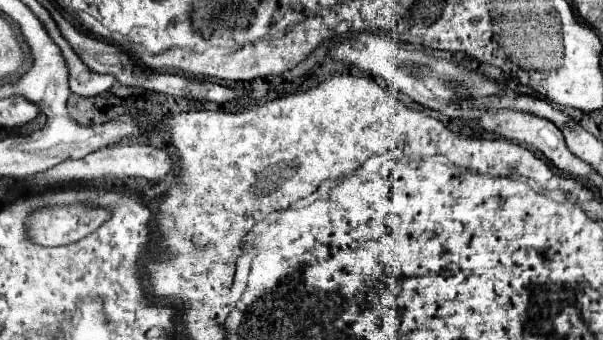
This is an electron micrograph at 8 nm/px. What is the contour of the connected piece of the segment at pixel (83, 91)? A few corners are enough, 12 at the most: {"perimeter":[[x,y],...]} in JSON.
{"perimeter":[[80,57],[66,63],[74,95],[92,97],[108,91],[112,75],[92,73]]}

